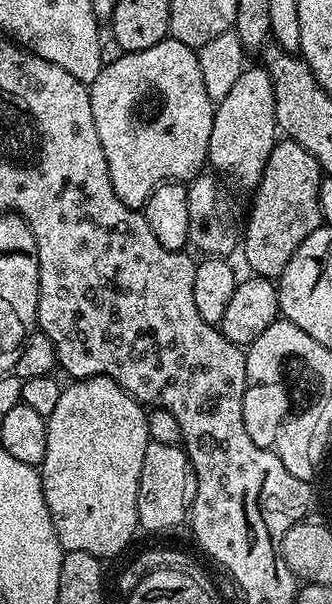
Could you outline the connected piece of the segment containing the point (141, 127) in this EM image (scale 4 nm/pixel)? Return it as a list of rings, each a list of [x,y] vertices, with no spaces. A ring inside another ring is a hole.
[[[173,37],[153,44],[153,48],[123,52],[118,56],[120,58],[112,62],[110,59],[97,80],[90,83],[93,124],[97,126],[101,148],[105,150],[105,164],[109,164],[109,180],[113,180],[117,200],[126,206],[141,208],[162,182],[187,184],[204,173],[216,103],[211,101],[209,92],[205,92],[198,53]]]

